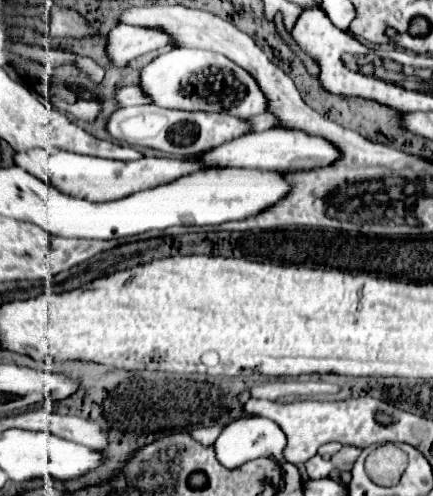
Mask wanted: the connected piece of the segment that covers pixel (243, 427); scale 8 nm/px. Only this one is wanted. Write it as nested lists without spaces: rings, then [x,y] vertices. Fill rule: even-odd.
[[[251,416],[247,420],[239,420],[239,422],[229,424],[213,444],[217,460],[225,468],[231,468],[231,470],[239,468],[245,462],[251,462],[255,458],[275,458],[275,462],[282,467],[285,446],[287,446],[287,438],[285,438],[283,430],[273,420],[263,418],[263,416]]]

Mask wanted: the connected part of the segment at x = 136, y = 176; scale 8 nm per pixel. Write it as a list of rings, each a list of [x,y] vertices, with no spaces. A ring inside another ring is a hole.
[[[35,148],[25,154],[15,154],[15,164],[25,166],[31,174],[39,176],[41,180],[57,186],[65,194],[71,194],[73,198],[87,198],[89,202],[111,202],[115,198],[125,198],[127,194],[135,194],[139,190],[155,188],[159,184],[173,182],[175,178],[181,178],[183,174],[193,174],[195,170],[203,170],[203,162],[191,162],[181,158],[141,158],[133,162],[121,162],[121,160],[109,160],[109,158],[95,158],[95,156],[81,156],[71,154],[63,150],[43,150]]]

